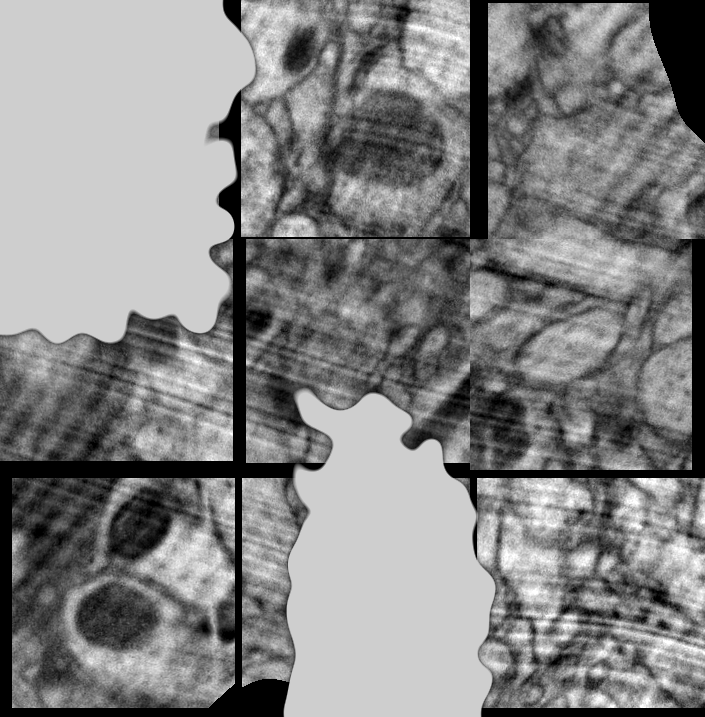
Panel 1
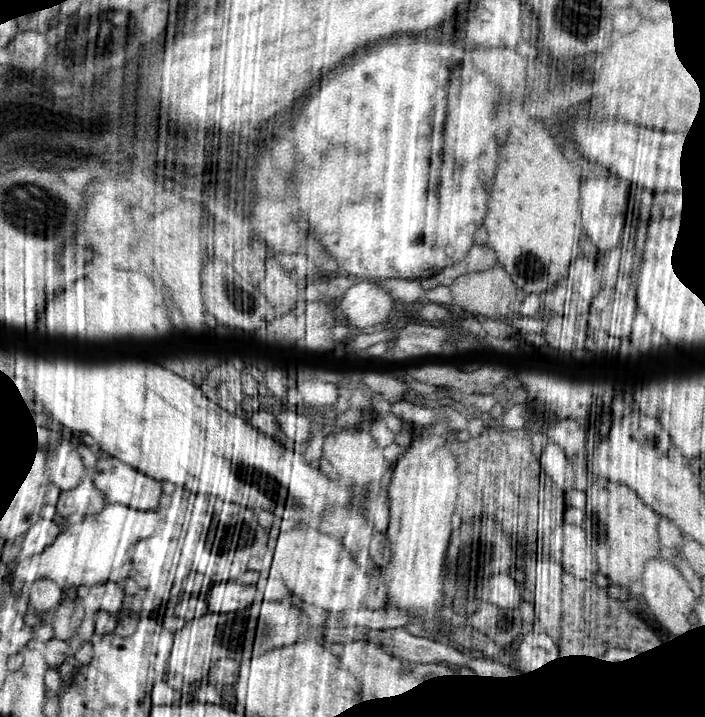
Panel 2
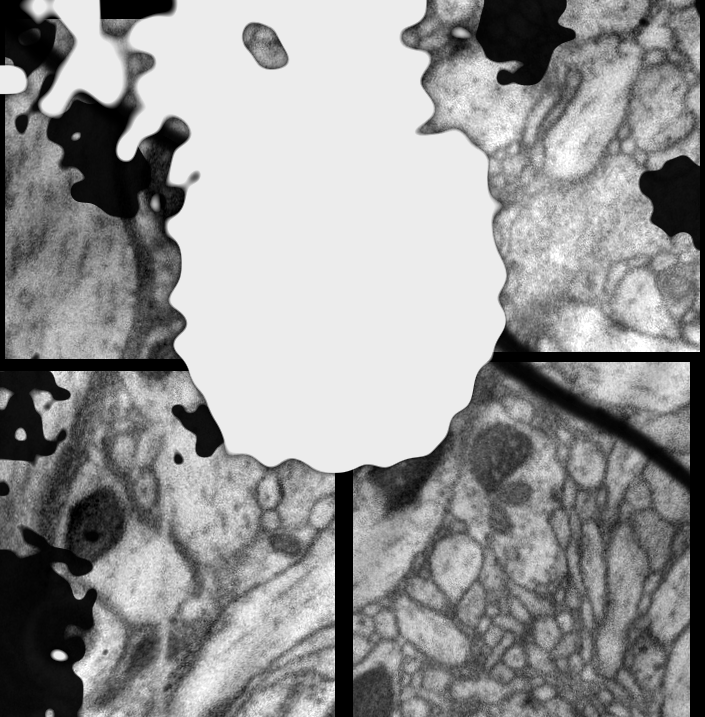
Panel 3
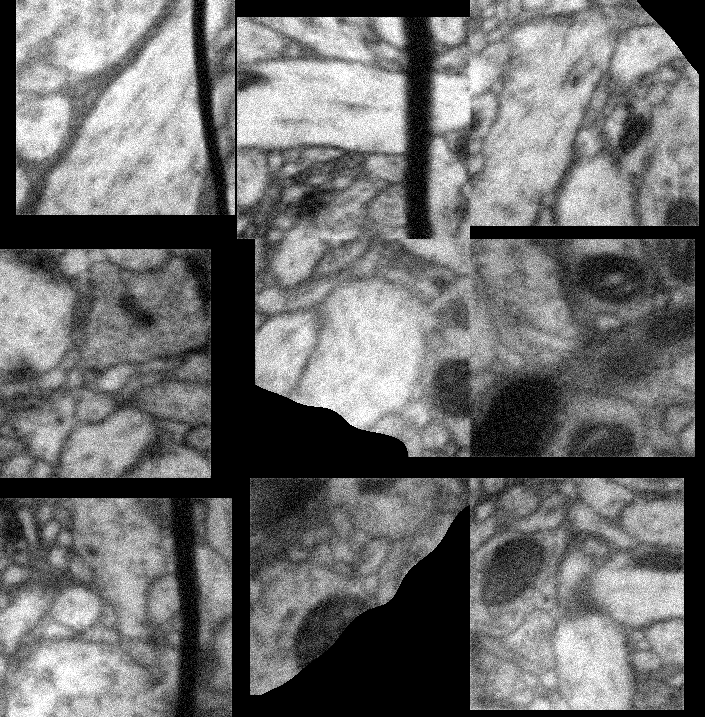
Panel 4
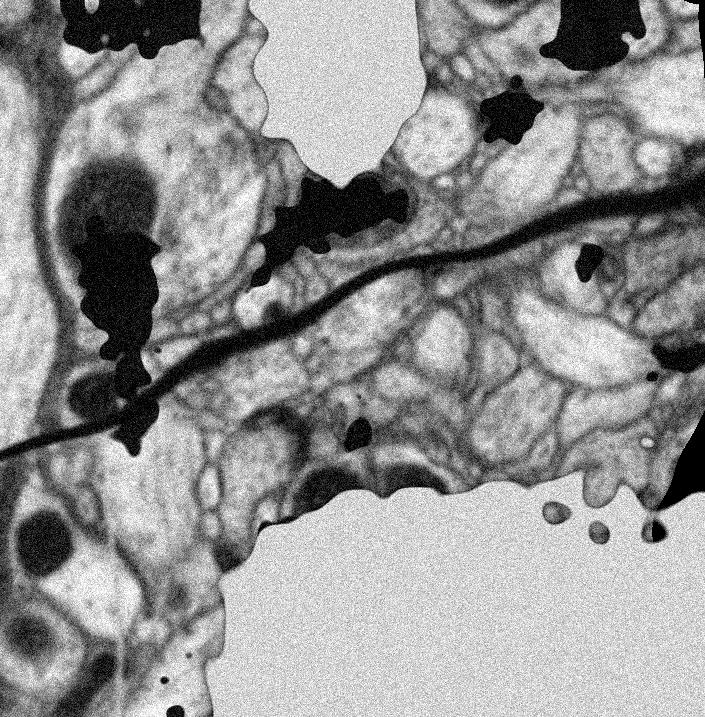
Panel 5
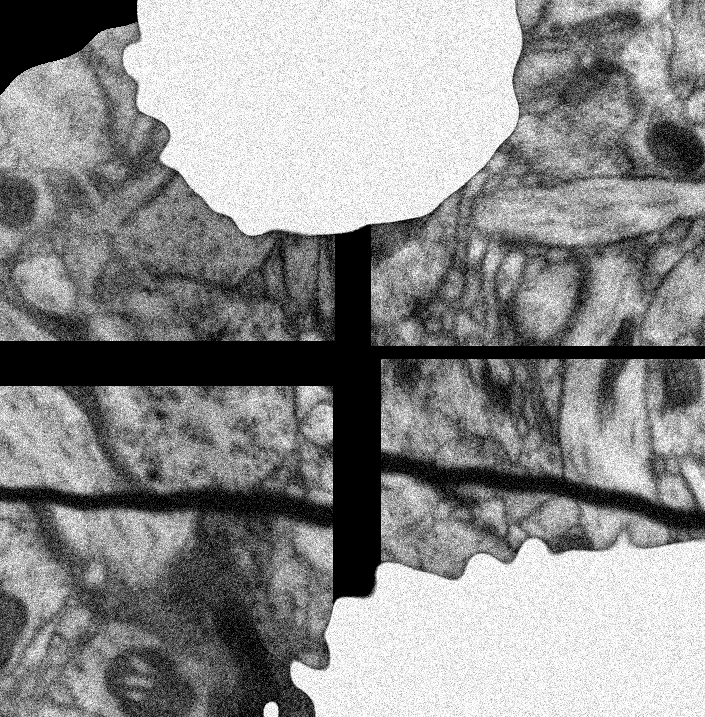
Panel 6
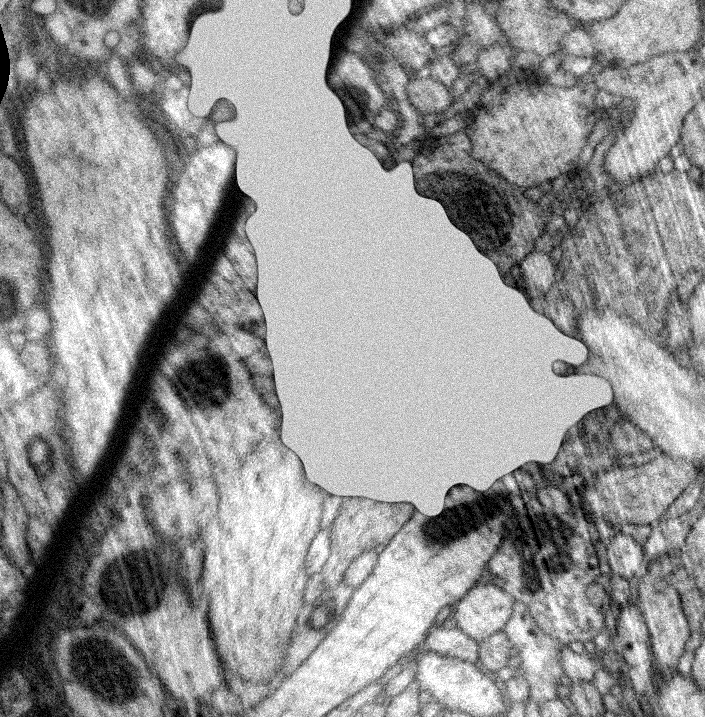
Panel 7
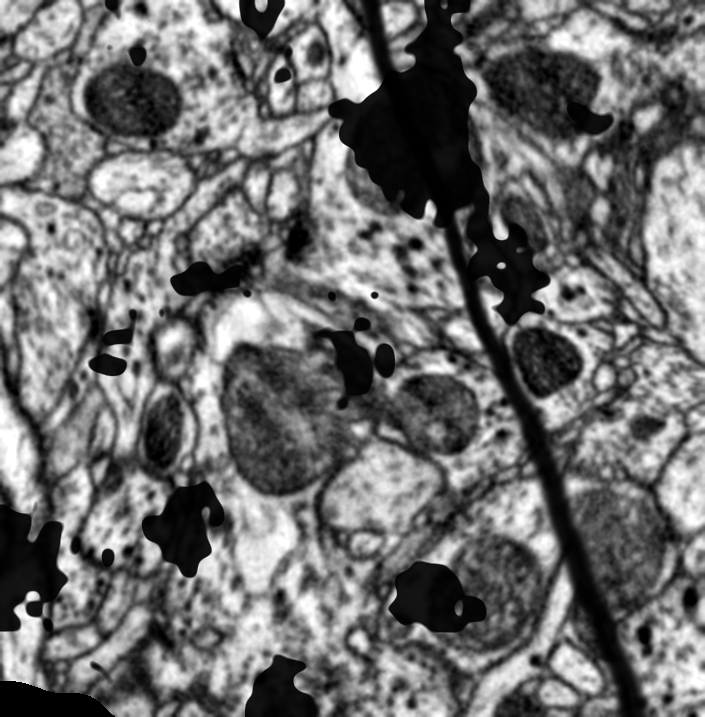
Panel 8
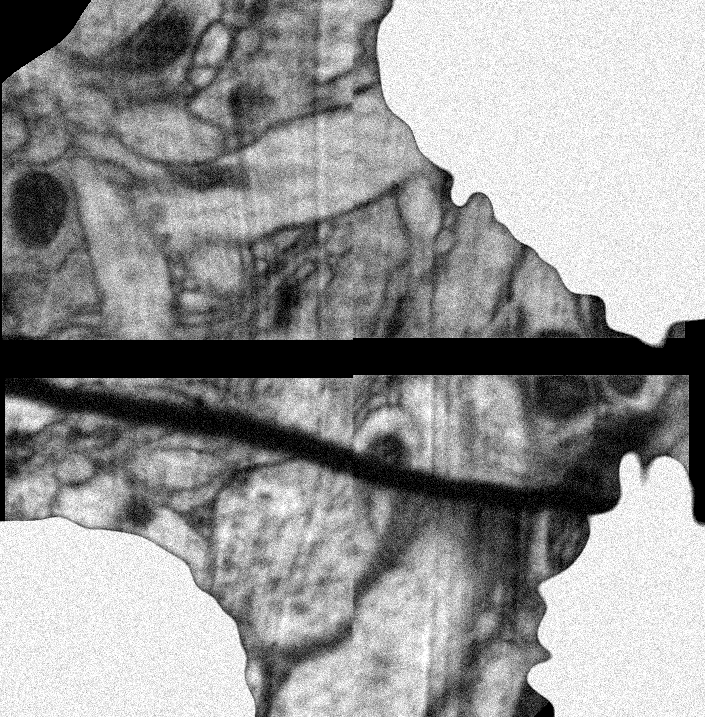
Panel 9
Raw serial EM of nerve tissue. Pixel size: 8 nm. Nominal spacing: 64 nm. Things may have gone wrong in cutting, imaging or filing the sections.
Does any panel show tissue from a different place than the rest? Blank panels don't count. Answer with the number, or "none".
8

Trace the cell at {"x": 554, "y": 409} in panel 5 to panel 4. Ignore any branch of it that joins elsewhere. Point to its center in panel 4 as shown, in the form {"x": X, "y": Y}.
{"x": 665, "y": 521}

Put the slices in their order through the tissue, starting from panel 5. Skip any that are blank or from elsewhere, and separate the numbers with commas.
5, 3, 7, 1, 2, 6, 9, 4

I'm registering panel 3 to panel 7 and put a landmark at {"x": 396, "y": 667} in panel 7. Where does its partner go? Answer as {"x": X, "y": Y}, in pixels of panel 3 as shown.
{"x": 379, "y": 606}

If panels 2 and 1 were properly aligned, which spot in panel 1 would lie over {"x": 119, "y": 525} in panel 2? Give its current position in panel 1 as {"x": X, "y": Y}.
{"x": 515, "y": 549}

